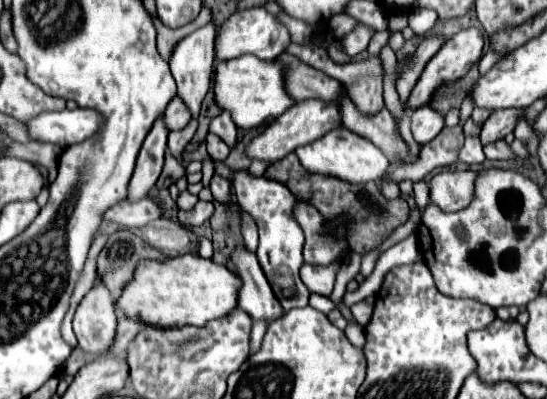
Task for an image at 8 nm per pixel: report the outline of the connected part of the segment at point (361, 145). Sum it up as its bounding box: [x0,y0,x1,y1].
[296,127,388,183]

